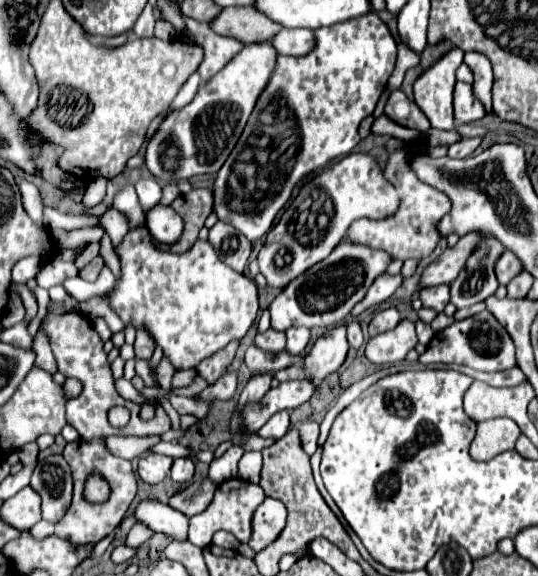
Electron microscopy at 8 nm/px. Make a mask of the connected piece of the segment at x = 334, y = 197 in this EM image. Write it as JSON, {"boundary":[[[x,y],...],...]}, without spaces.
{"boundary":[[[353,152],[347,158],[327,166],[301,186],[297,198],[285,208],[277,226],[269,230],[257,256],[259,270],[267,278],[269,286],[283,288],[307,268],[327,258],[345,238],[351,222],[359,218],[383,220],[395,214],[397,208],[399,196],[391,182],[385,180],[377,160],[367,154]]]}

